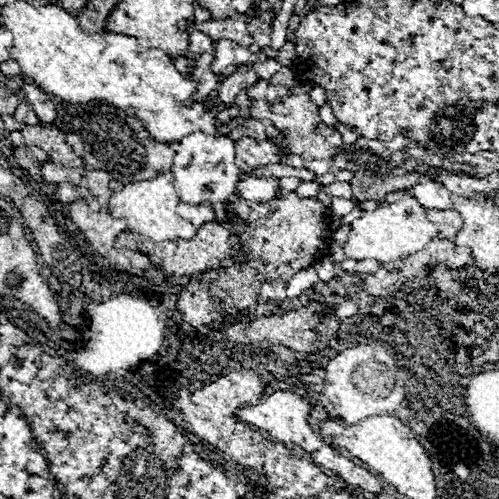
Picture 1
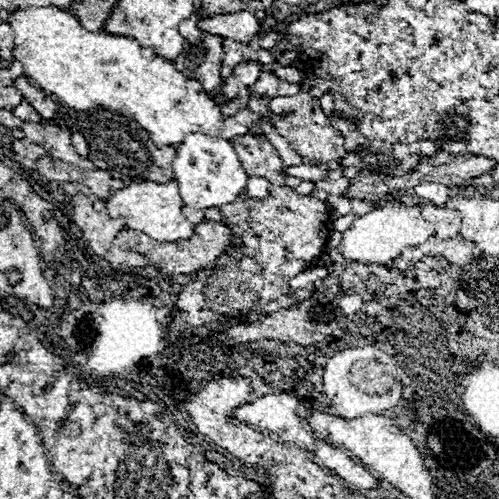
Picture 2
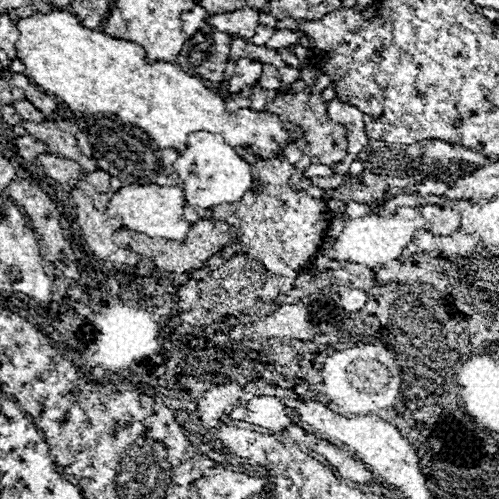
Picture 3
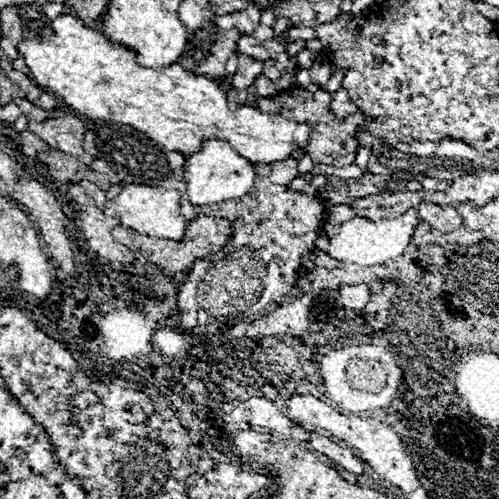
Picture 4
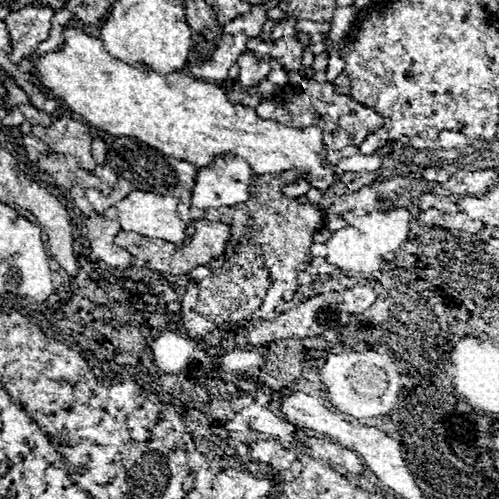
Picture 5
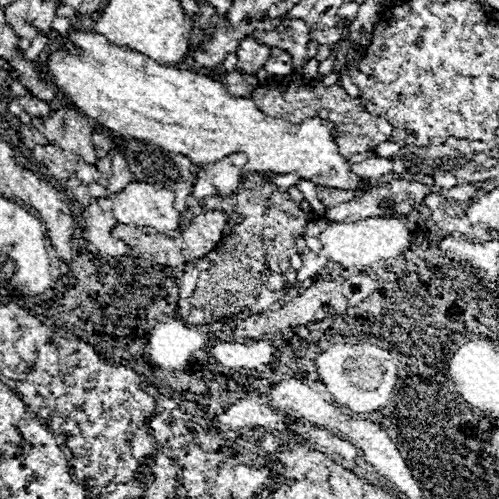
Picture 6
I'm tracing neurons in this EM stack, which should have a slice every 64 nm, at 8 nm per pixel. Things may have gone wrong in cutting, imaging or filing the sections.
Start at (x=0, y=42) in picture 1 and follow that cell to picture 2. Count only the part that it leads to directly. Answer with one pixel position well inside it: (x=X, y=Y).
(x=3, y=37)

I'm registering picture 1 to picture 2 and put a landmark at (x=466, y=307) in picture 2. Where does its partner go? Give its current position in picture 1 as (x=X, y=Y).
(x=466, y=307)

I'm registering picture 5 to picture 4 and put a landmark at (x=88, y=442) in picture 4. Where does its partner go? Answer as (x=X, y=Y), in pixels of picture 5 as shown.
(x=91, y=449)

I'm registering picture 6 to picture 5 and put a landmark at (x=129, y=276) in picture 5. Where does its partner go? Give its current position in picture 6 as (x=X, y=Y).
(x=126, y=269)

